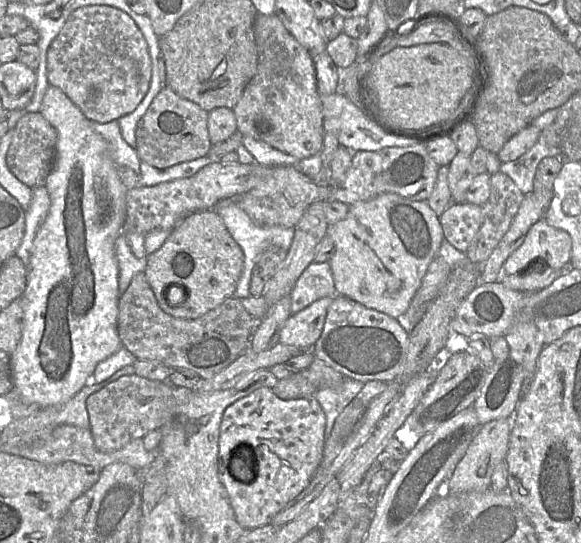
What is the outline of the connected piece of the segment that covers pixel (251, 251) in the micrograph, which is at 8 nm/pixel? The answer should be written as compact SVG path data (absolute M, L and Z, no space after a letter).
M225 198L218 202L214 209L222 218L225 226L234 240L241 246L244 253L244 267L234 296L243 299L251 296L250 283L254 266L259 260L260 255L269 246L278 246L283 250L288 250L294 238L294 227L283 226L261 226L256 224L250 216L236 203L236 199Z

